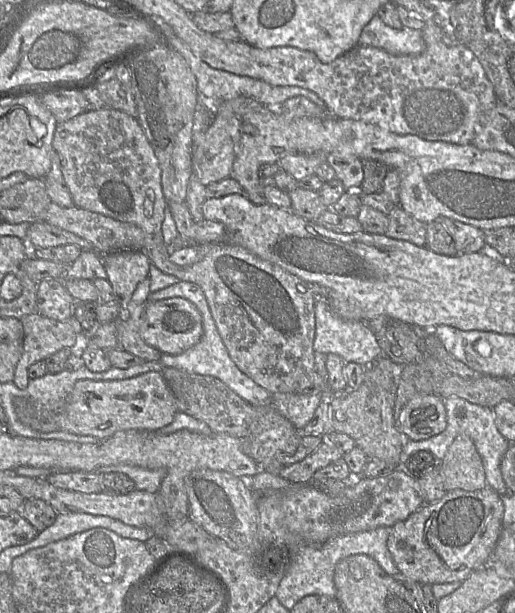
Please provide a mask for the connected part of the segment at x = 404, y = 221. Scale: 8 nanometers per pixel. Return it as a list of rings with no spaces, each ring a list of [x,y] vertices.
[[[396,207],[388,216],[389,227],[385,235],[409,241],[419,247],[426,246],[427,224],[417,220],[401,207]]]

